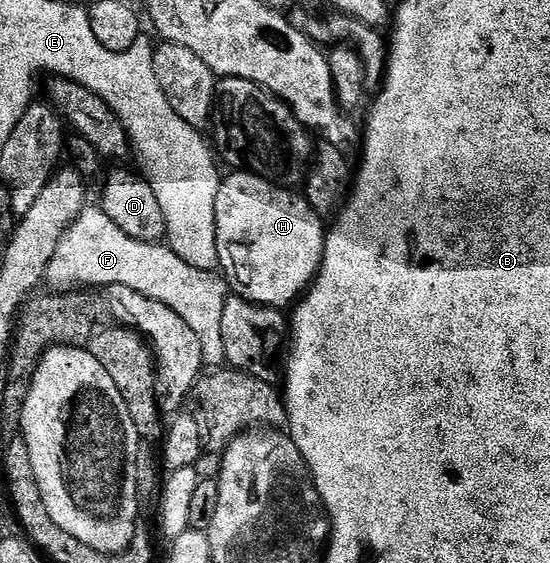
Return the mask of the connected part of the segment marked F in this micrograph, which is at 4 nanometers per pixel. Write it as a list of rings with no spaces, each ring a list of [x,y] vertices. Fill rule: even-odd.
[[[87,207],[78,219],[64,232],[63,238],[57,244],[56,254],[52,261],[48,263],[46,274],[46,284],[56,285],[59,291],[75,291],[80,287],[110,287],[112,285],[124,285],[133,287],[141,295],[149,299],[159,301],[165,307],[177,311],[189,327],[201,339],[203,348],[203,359],[208,366],[219,367],[227,360],[225,355],[225,339],[221,339],[221,311],[225,307],[229,290],[227,285],[218,277],[218,272],[198,269],[185,259],[181,259],[166,244],[140,241],[135,237],[130,237],[109,217],[101,207]]]

